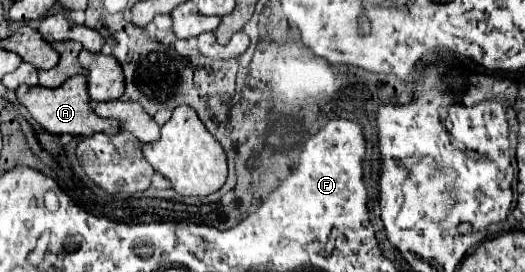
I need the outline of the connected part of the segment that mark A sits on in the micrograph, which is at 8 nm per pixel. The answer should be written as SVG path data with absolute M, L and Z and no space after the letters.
M74 76L68 78L62 86L58 88L42 88L42 86L20 86L16 90L16 98L20 104L24 104L28 108L28 112L32 114L32 118L50 134L62 136L62 134L70 134L70 136L90 136L96 132L106 132L108 135L116 134L120 130L118 121L104 122L102 118L94 116L88 94L86 94L86 76Z

